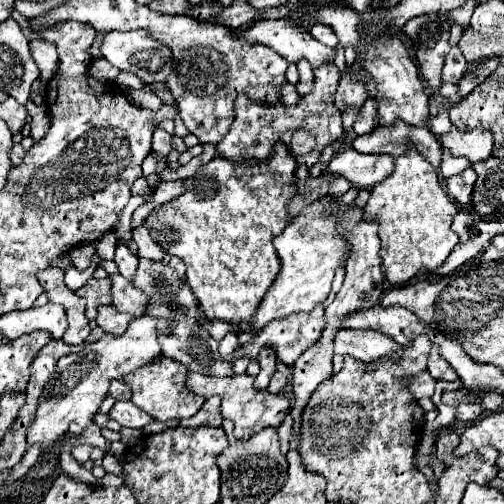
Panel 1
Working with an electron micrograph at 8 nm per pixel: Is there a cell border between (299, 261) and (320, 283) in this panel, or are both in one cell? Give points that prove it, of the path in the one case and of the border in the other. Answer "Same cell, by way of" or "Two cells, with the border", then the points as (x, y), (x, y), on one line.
Same cell, by way of (307, 273)

